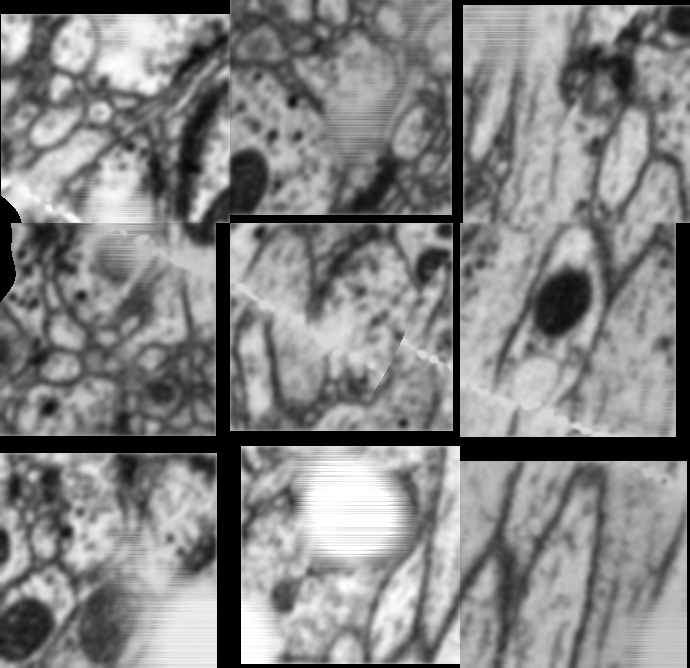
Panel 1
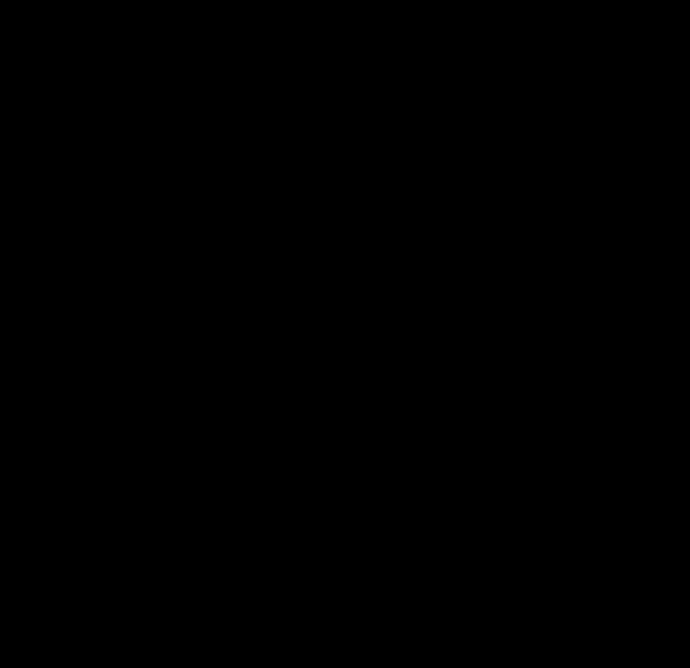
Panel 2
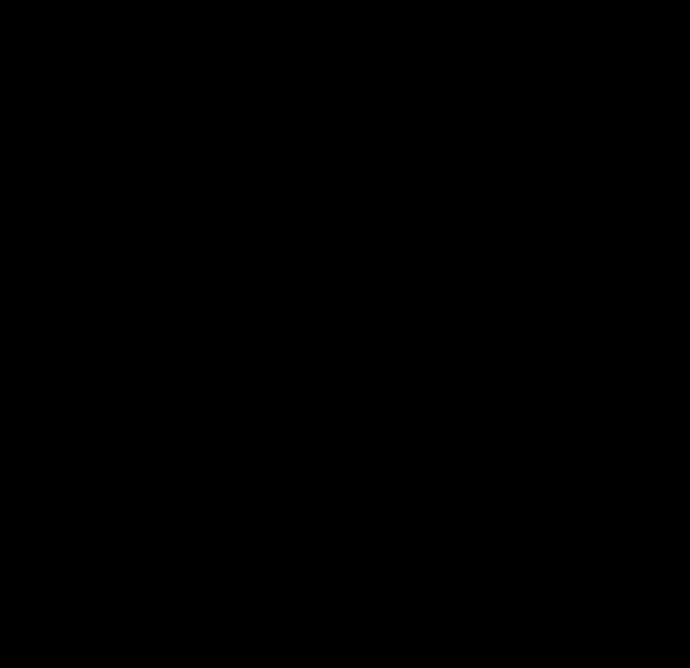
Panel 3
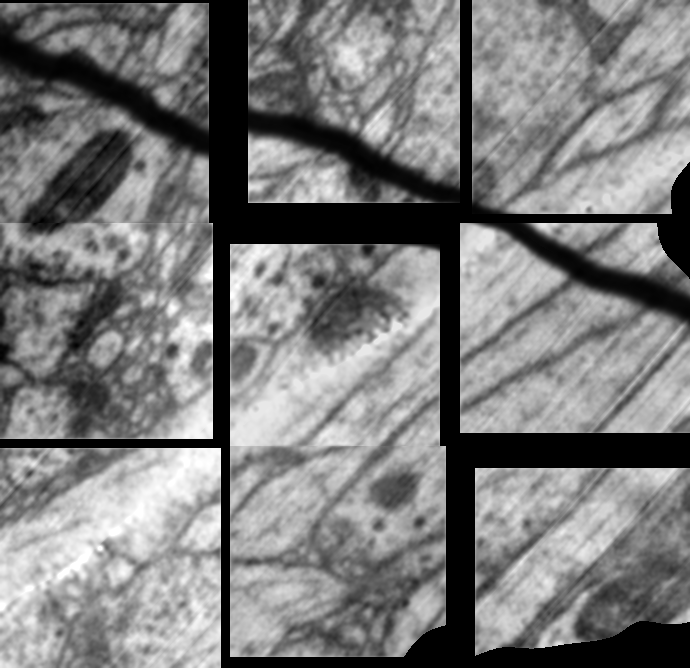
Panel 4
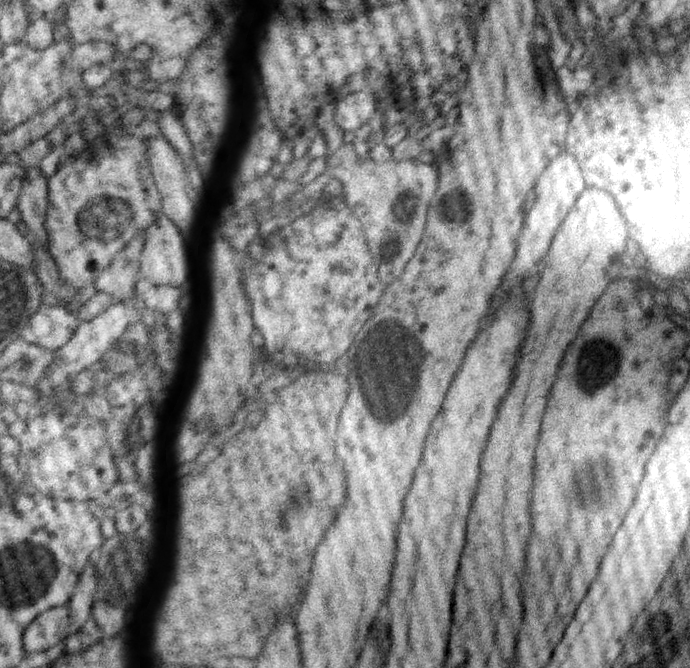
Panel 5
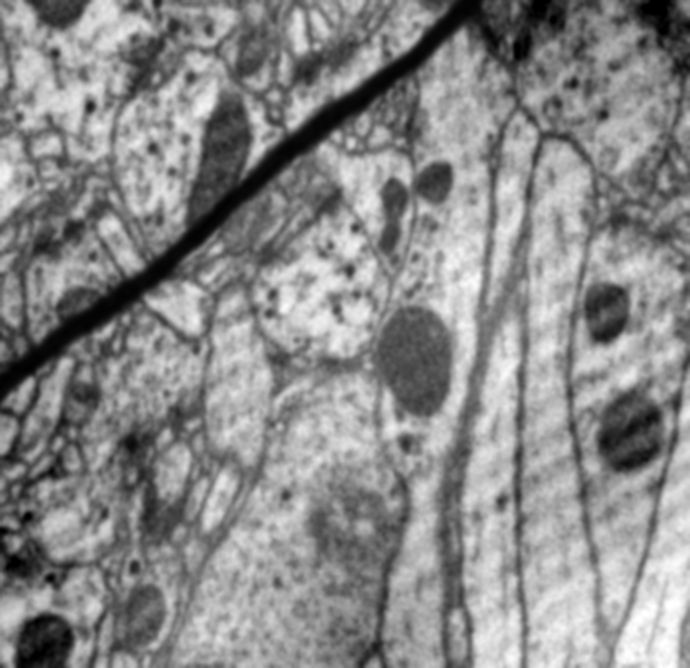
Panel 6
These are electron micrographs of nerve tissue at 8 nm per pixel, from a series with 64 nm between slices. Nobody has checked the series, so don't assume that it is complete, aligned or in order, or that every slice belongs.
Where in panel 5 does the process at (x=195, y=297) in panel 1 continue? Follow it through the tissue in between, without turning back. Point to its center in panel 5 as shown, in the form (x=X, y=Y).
(x=183, y=207)

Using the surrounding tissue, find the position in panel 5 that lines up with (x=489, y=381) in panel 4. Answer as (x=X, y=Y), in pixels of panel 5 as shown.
(x=516, y=472)

